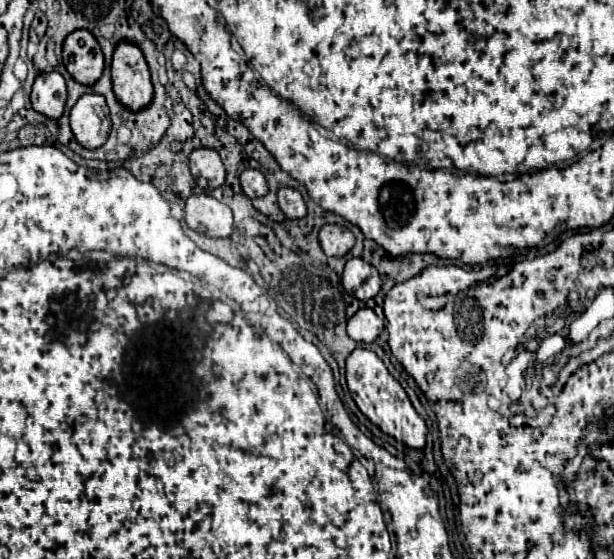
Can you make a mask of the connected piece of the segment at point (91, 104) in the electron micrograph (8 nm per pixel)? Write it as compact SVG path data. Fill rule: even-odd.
M84 94L84 98L80 98L70 112L70 126L78 144L90 150L100 148L108 140L106 134L100 134L104 118L96 114L96 108L102 108L104 118L108 118L108 106L104 98L100 94Z

